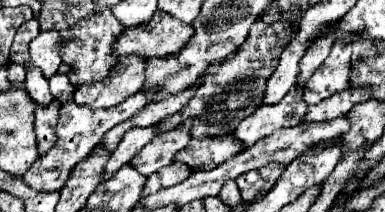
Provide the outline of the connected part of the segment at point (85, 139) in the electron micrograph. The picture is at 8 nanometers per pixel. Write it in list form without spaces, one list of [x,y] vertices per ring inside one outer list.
[[[70,86],[64,88],[66,92],[60,92],[56,96],[56,100],[60,102],[60,120],[58,120],[58,126],[56,126],[56,134],[58,134],[58,142],[56,146],[50,148],[50,152],[46,156],[40,156],[36,160],[36,164],[32,164],[32,168],[22,176],[22,180],[26,180],[26,184],[30,188],[36,188],[36,190],[44,190],[44,192],[56,192],[64,186],[64,182],[68,180],[72,168],[84,160],[92,148],[100,142],[100,138],[110,130],[114,128],[116,124],[132,118],[140,108],[144,108],[150,98],[152,98],[152,92],[136,92],[136,96],[130,96],[128,100],[124,100],[122,104],[116,104],[116,108],[108,108],[108,110],[92,110],[92,108],[80,108],[72,98],[70,98]]]

